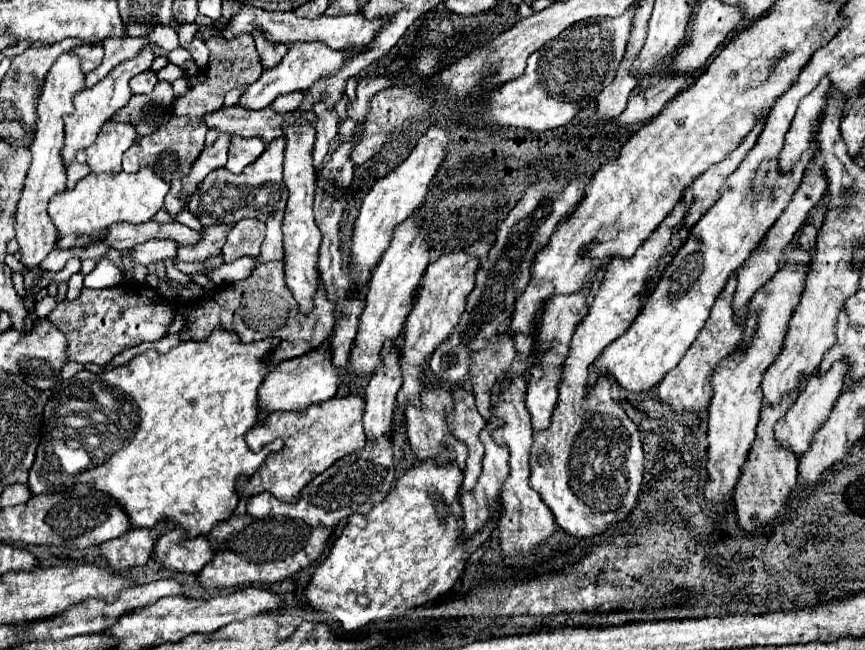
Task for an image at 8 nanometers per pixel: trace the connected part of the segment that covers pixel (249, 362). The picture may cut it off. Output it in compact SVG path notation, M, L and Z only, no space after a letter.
M215 330L209 338L187 340L177 348L169 350L167 354L161 354L157 350L145 350L127 364L117 366L109 372L81 370L69 380L59 380L51 390L49 400L55 394L55 390L69 390L69 400L61 398L61 404L53 406L57 410L57 416L53 418L55 422L45 422L45 426L83 428L87 424L93 424L105 438L111 440L113 448L109 448L107 456L101 458L105 462L97 462L97 466L91 466L89 470L79 472L75 476L59 474L59 470L55 472L53 454L51 450L43 448L43 458L37 460L29 474L27 484L31 492L57 492L67 486L73 486L73 482L89 482L97 486L97 490L117 498L129 514L131 526L135 528L153 528L159 520L171 520L173 524L185 528L191 538L211 532L217 524L231 518L237 508L237 478L251 478L263 464L265 456L269 452L281 450L285 444L279 438L271 444L265 444L259 452L253 452L245 442L247 430L255 426L261 412L257 390L261 382L267 378L267 374L273 370L273 362L269 362L269 356L279 346L279 338L267 340L245 344L235 332Z

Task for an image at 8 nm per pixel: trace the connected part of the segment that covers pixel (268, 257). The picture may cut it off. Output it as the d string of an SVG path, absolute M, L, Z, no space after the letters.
M275 212L269 220L267 220L267 236L265 242L261 246L261 254L257 256L257 260L263 262L271 262L271 260L283 260L283 232L281 232L281 224L283 224L283 212Z

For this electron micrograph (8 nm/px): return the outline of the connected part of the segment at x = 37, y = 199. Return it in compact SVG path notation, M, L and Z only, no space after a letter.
M63 52L57 62L51 66L51 70L45 76L43 92L37 102L37 128L35 128L35 140L31 144L31 166L21 190L21 198L17 202L15 210L15 232L17 242L21 246L21 262L27 268L37 268L41 260L55 248L55 226L51 218L47 218L47 202L65 190L65 164L61 158L63 150L63 116L71 114L73 110L73 98L79 90L85 88L85 76L79 68L79 58L73 52Z

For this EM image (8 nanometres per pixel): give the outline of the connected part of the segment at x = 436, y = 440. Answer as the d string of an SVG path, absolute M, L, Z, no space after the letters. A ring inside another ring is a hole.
M429 380L427 382L427 390L423 390L423 406L415 408L415 406L407 406L405 408L405 418L407 418L407 436L411 442L411 448L415 452L415 456L419 460L427 460L427 458L435 458L437 462L447 462L449 458L455 460L461 468L465 464L467 458L467 446L457 440L447 424L447 410L451 408L451 392L447 386L439 386L437 382ZM449 446L453 446L453 450L449 450Z

